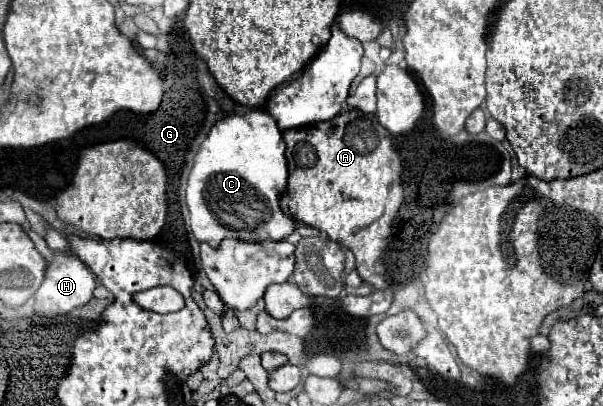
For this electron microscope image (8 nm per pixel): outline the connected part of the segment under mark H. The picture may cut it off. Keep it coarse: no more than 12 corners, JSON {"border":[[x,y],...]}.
{"border":[[56,252],[34,296],[46,318],[90,302],[96,276]]}

